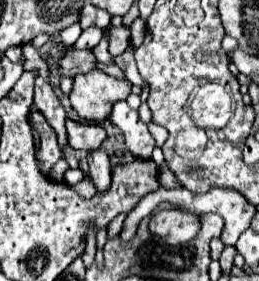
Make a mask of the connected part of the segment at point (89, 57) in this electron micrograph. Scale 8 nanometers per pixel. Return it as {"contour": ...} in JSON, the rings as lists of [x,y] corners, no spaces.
{"contour":[[[72,49],[72,51],[68,51],[68,53],[60,59],[58,65],[60,65],[60,67],[58,67],[58,69],[60,69],[60,75],[74,77],[74,75],[78,75],[78,73],[88,73],[88,71],[96,69],[96,55],[94,55],[92,49],[82,49],[82,51]]]}

